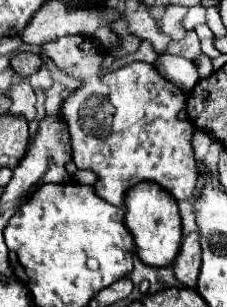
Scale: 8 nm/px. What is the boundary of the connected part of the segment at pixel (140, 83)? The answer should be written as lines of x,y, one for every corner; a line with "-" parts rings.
70,35
56,41
50,41
40,47
40,53
48,57
60,71
78,79
82,85
68,95
68,99
60,107
60,117
68,125
70,143
72,143
72,161
78,169
88,169
96,175
94,193
112,203
122,205
124,193
140,183
140,181
154,181
164,187
174,199
190,199
192,189
196,185
196,171
194,171
194,151
192,151
192,133
194,125
190,121
180,121
178,113
186,109
188,95
174,83
166,81
154,65
150,63
130,63
114,73
102,73
104,53
94,37
84,35

